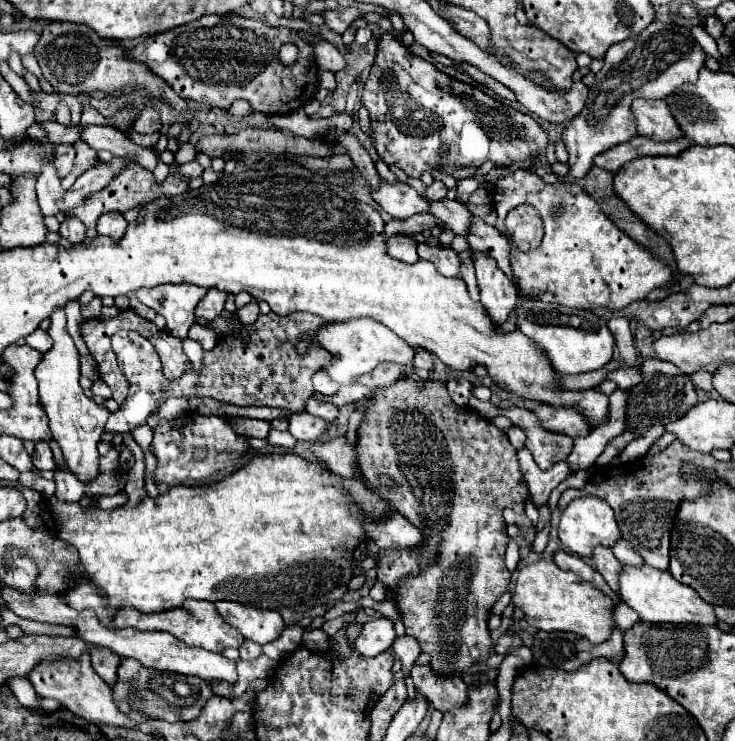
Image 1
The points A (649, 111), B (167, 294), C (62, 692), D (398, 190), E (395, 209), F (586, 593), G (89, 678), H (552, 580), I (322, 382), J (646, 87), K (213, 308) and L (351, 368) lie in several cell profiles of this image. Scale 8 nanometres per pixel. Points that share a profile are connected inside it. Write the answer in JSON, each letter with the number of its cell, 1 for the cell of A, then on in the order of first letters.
{"A":1,"B":2,"C":3,"D":4,"E":4,"F":5,"G":3,"H":5,"I":6,"J":7,"K":8,"L":9}

